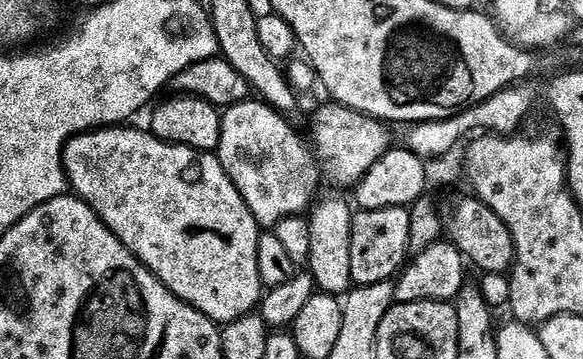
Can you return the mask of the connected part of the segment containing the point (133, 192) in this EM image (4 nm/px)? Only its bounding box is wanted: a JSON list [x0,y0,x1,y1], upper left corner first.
[65,125,263,325]

